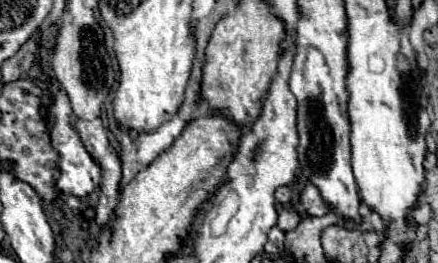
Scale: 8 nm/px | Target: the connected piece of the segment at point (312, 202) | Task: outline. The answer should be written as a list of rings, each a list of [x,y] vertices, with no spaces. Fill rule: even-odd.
[[[307,184],[301,194],[301,208],[307,212],[307,216],[323,216],[329,212],[327,202],[323,200],[319,188],[315,184]]]

